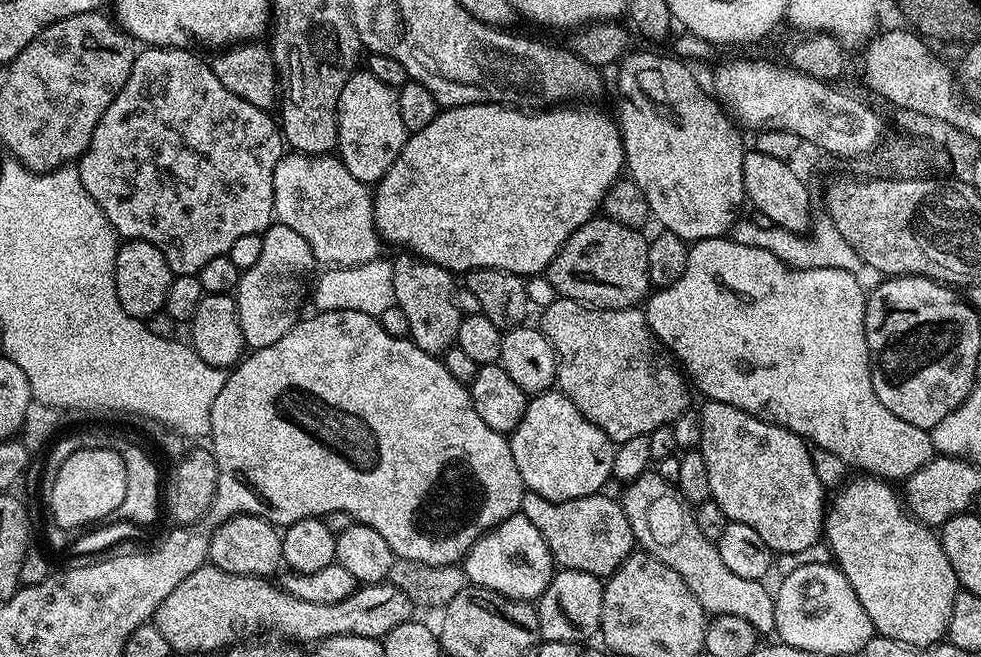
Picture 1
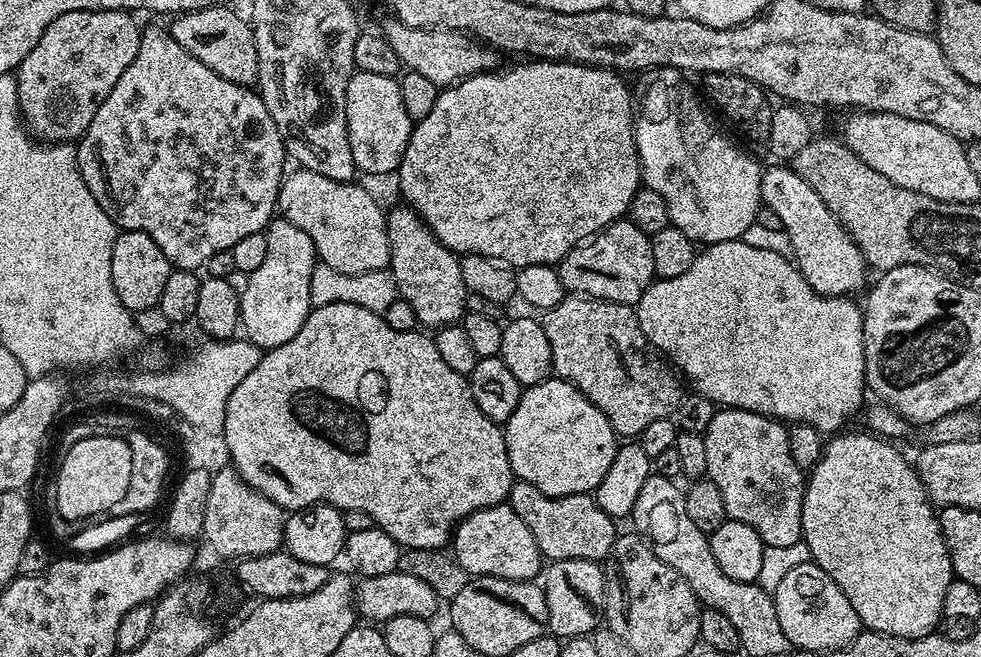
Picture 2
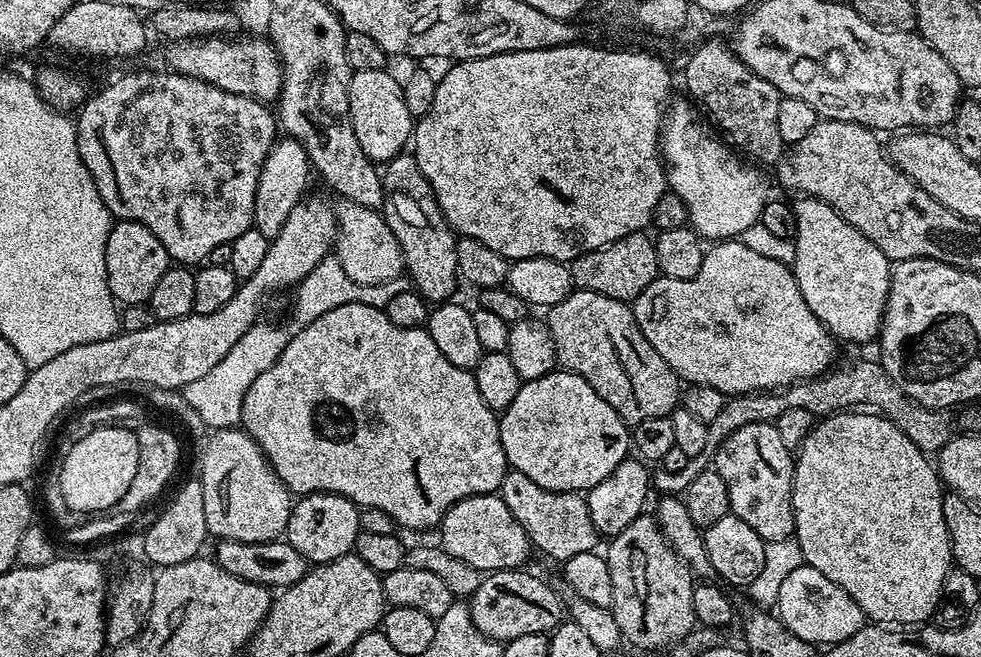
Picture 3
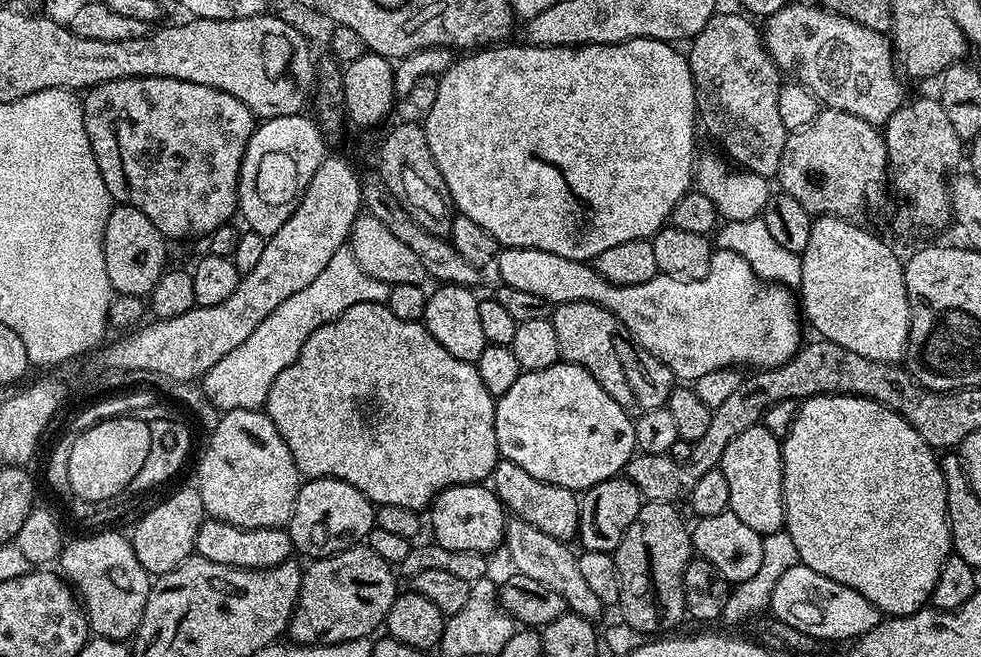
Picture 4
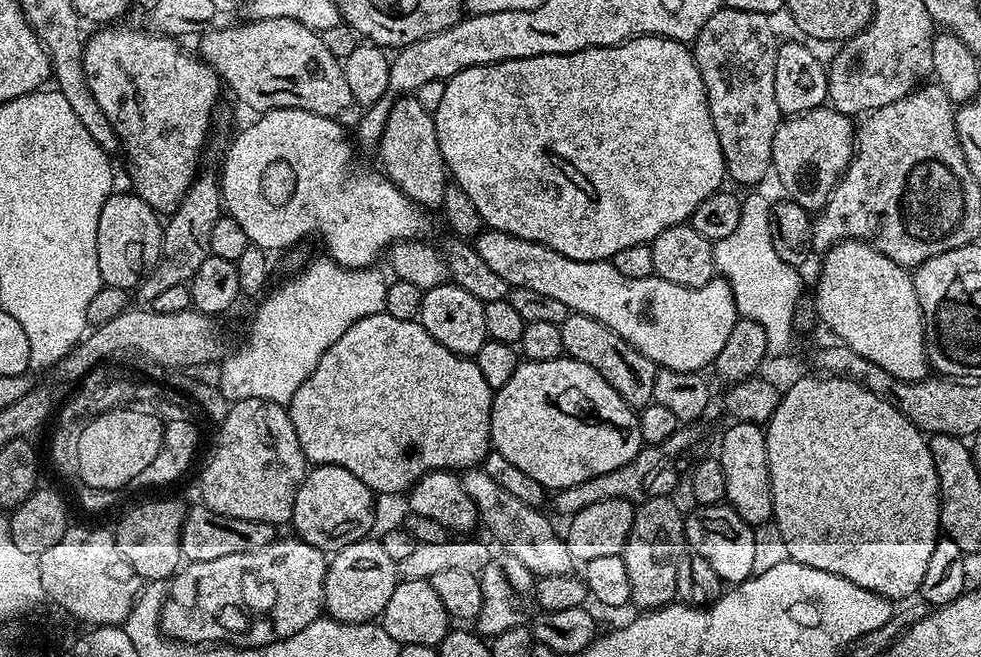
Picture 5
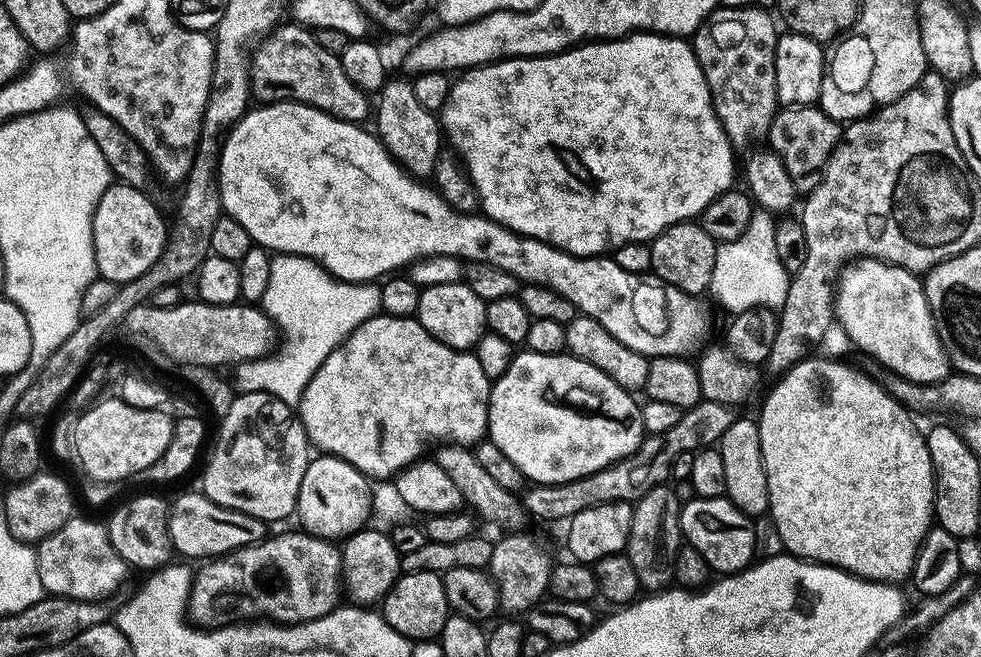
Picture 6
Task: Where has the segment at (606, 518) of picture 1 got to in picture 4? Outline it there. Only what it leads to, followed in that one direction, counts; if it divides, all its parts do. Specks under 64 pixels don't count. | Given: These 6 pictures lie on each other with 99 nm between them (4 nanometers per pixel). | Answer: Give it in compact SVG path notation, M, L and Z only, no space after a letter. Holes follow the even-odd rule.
M503 458L497 460L494 466L490 487L515 519L525 520L530 526L542 530L542 534L550 534L550 538L565 542L577 539L580 531L580 501L573 489L559 488L550 482L542 482L534 478L534 474L526 474L522 466Z

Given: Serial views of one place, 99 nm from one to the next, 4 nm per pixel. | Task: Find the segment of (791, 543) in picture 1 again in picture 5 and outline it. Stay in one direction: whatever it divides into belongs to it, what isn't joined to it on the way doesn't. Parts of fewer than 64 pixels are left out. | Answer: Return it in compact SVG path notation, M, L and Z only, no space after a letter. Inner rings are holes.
M732 422L729 425L720 440L718 453L720 465L726 473L726 503L747 524L764 524L772 520L772 491L766 458L765 429L758 424Z

